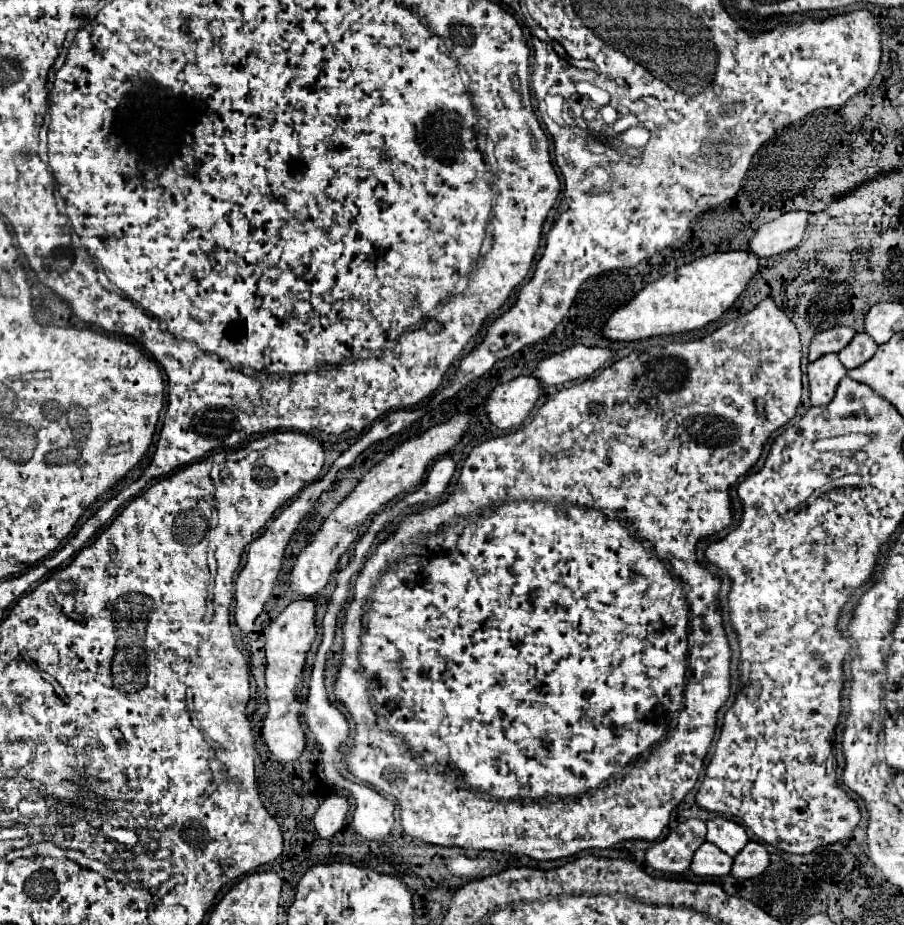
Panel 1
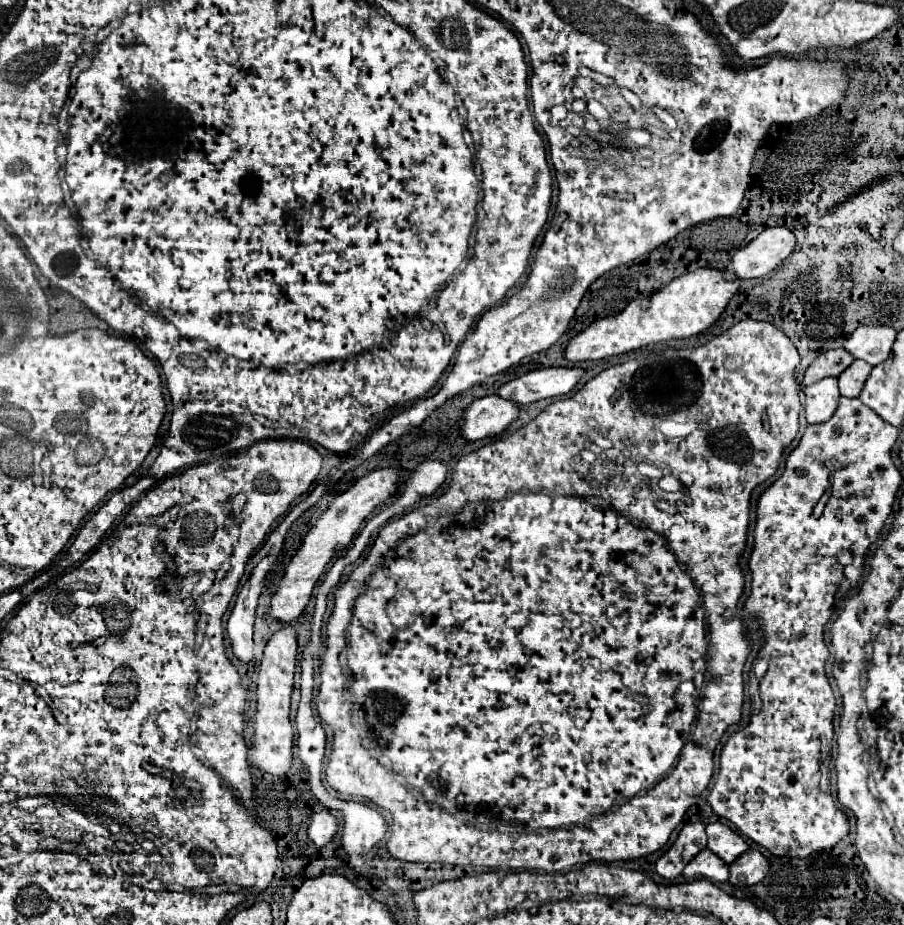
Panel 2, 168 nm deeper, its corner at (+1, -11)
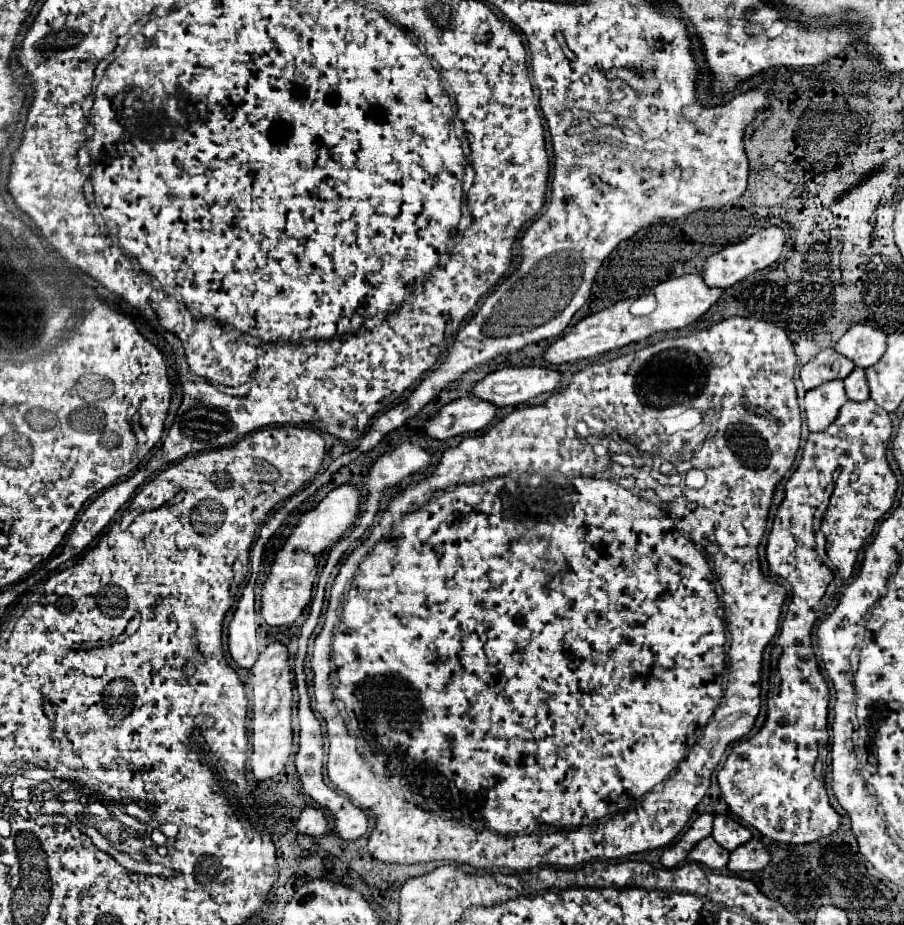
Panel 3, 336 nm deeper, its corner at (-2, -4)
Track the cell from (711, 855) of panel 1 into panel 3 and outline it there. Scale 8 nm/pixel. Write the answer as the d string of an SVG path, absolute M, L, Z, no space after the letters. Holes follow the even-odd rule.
M704 838L692 848L692 852L688 854L688 862L702 864L708 870L722 870L728 864L728 856L730 852L724 850L718 842L714 842L714 838Z

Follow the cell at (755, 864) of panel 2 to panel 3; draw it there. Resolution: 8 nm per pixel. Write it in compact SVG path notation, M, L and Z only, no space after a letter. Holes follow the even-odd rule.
M750 840L742 846L738 846L734 852L730 852L728 870L732 872L758 872L764 870L770 862L768 850L758 840Z

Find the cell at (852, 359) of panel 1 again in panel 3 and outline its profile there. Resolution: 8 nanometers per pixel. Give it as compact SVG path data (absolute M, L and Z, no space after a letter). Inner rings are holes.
M854 368L848 378L844 378L846 394L850 400L862 402L868 400L868 380L866 380L866 370L864 368Z

